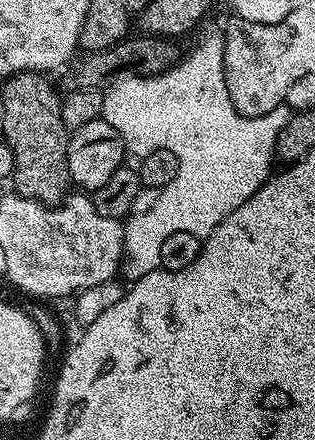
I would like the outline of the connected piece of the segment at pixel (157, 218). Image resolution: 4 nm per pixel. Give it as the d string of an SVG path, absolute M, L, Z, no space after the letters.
M207 33L192 47L191 54L188 57L186 54L173 68L152 77L122 77L103 93L102 120L108 121L113 131L121 135L123 145L132 158L141 159L158 149L168 149L179 160L177 179L160 190L160 199L149 213L130 214L126 218L123 226L125 273L131 279L144 277L160 268L161 247L169 235L189 231L201 239L209 236L272 176L271 160L276 160L279 136L287 126L289 110L286 104L282 104L260 117L246 117L238 113L225 83L224 59L223 37Z

